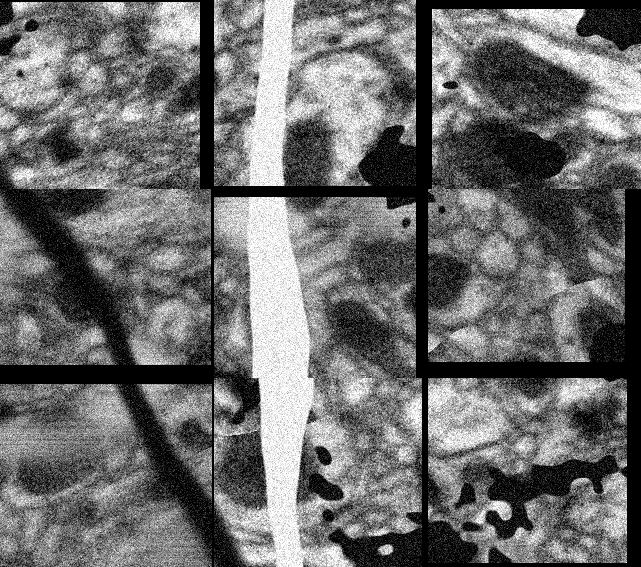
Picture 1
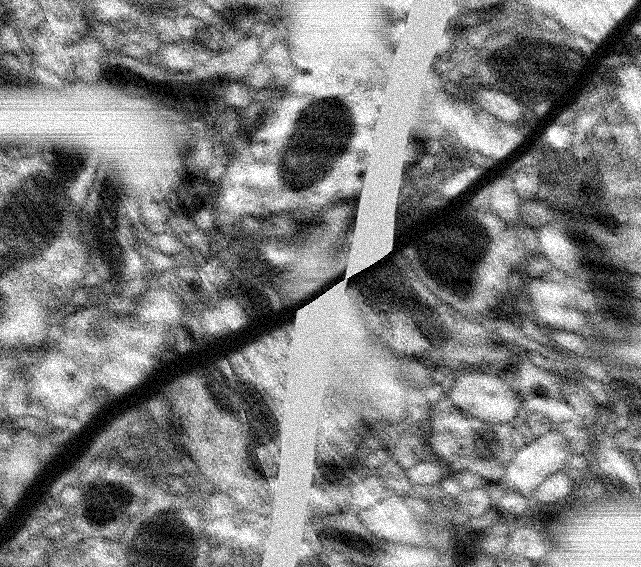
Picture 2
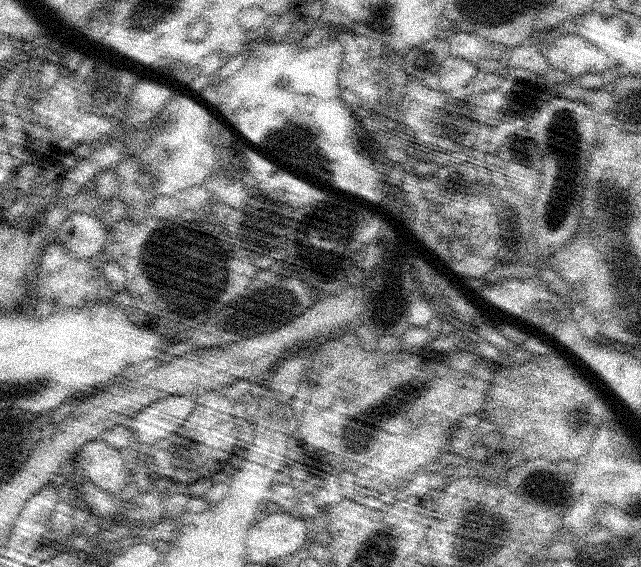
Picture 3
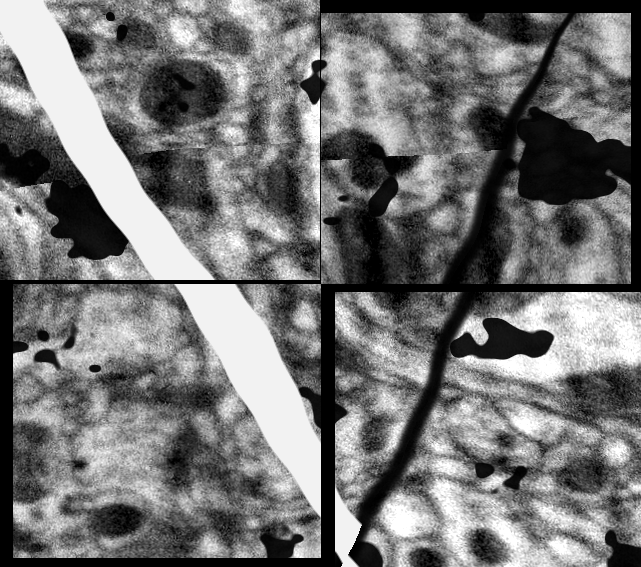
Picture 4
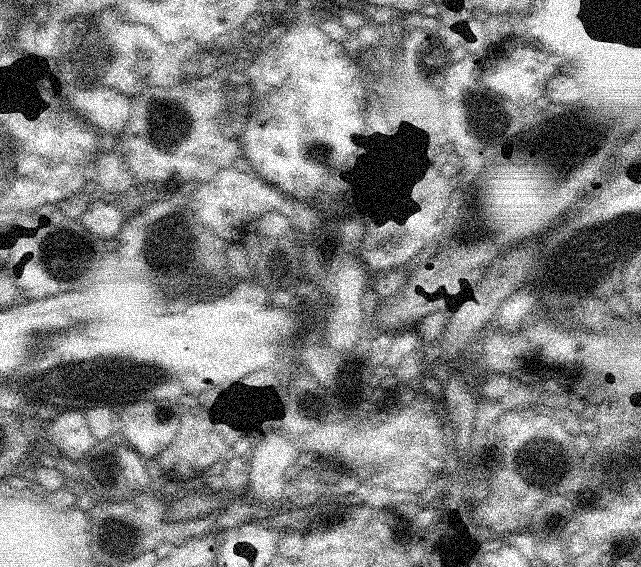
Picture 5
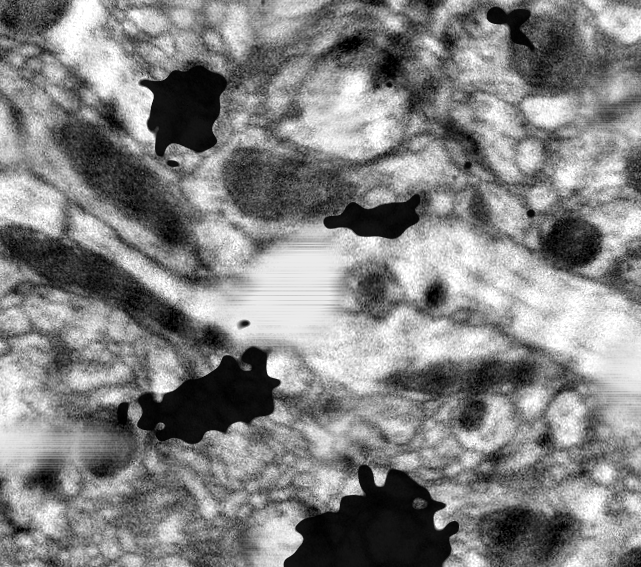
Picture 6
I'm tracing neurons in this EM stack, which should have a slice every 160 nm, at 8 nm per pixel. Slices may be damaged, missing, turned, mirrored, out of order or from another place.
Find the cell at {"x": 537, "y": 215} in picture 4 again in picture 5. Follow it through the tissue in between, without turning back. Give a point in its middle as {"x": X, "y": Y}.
{"x": 102, "y": 221}

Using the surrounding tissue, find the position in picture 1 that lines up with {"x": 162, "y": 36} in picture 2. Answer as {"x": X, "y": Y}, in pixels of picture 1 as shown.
{"x": 116, "y": 89}

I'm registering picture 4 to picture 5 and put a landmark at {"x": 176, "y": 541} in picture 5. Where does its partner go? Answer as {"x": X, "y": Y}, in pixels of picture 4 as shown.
{"x": 511, "y": 517}

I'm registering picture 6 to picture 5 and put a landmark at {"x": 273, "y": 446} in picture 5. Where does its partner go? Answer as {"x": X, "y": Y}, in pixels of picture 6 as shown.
{"x": 359, "y": 447}

